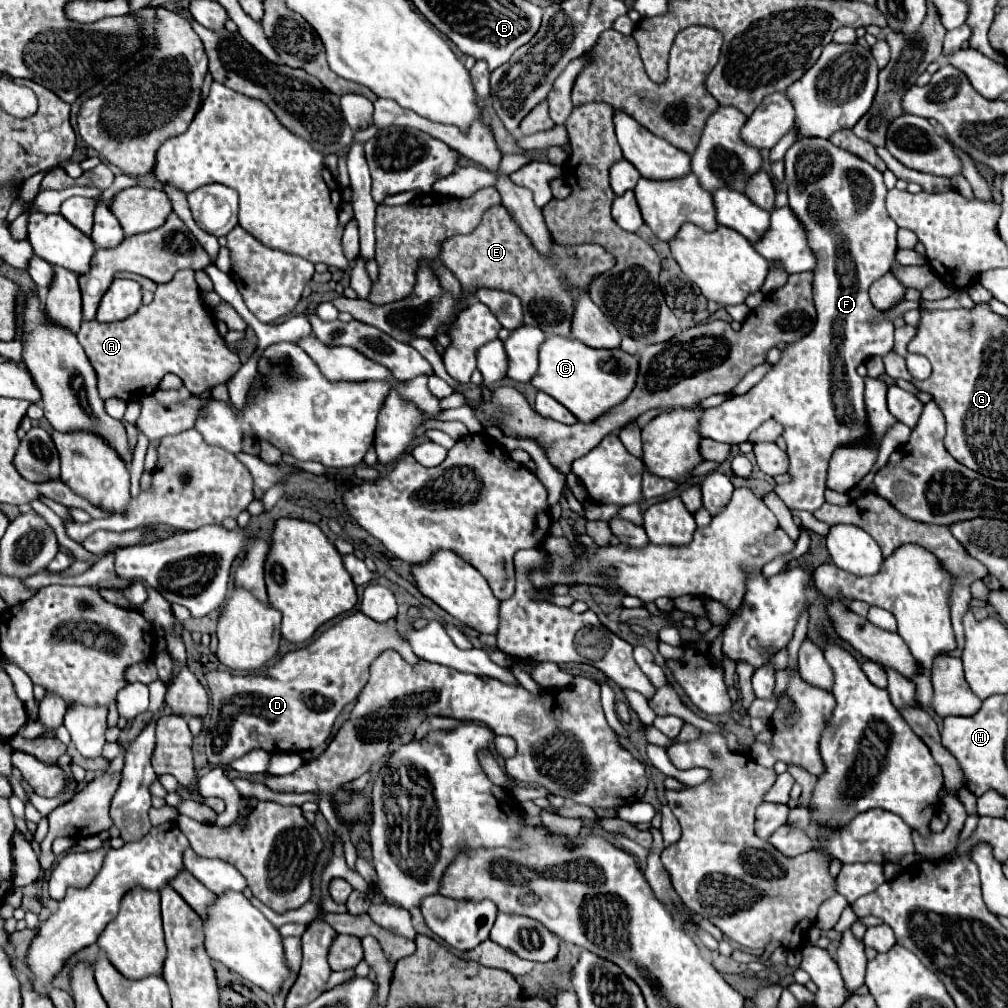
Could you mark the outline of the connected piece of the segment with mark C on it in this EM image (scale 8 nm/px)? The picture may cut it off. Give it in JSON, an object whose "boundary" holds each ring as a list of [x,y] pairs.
{"boundary":[[[552,335],[540,345],[538,371],[530,379],[530,385],[546,395],[554,397],[566,409],[570,409],[580,421],[594,421],[606,409],[618,405],[632,391],[638,375],[638,357],[628,355],[622,349],[592,349],[582,341]]]}

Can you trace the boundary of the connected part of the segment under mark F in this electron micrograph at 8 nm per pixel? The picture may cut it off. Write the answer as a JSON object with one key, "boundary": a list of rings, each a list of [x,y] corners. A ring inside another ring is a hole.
{"boundary":[[[798,139],[784,157],[786,163],[786,191],[788,191],[788,207],[794,211],[798,221],[802,223],[808,247],[816,257],[816,267],[812,269],[812,291],[816,303],[816,325],[814,329],[782,349],[780,361],[762,377],[758,385],[754,385],[744,397],[728,399],[726,403],[704,409],[698,419],[698,435],[702,439],[712,439],[718,443],[740,445],[748,439],[748,435],[768,417],[776,419],[784,425],[784,439],[788,443],[788,475],[790,483],[778,485],[774,493],[790,507],[790,509],[806,509],[814,513],[824,503],[824,477],[828,469],[828,461],[832,453],[842,445],[858,445],[866,441],[868,415],[864,405],[864,379],[856,373],[856,367],[873,356],[884,356],[894,347],[894,323],[874,305],[870,303],[868,289],[890,271],[896,255],[896,223],[890,219],[884,199],[886,187],[882,181],[882,173],[872,169],[866,161],[854,157],[852,153],[842,151],[832,145],[828,139]],[[850,237],[850,267],[848,267],[848,239]],[[838,361],[838,365],[836,365]]]}

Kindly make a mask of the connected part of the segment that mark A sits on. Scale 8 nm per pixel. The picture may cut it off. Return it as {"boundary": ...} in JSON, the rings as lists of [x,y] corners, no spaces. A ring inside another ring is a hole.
{"boundary":[[[194,271],[177,272],[170,283],[158,285],[150,305],[142,305],[134,315],[116,323],[84,321],[78,341],[96,369],[98,393],[102,399],[118,397],[126,403],[152,395],[166,373],[182,379],[192,395],[200,395],[224,383],[240,369],[240,357],[228,349],[218,335],[208,307],[200,299]]]}

